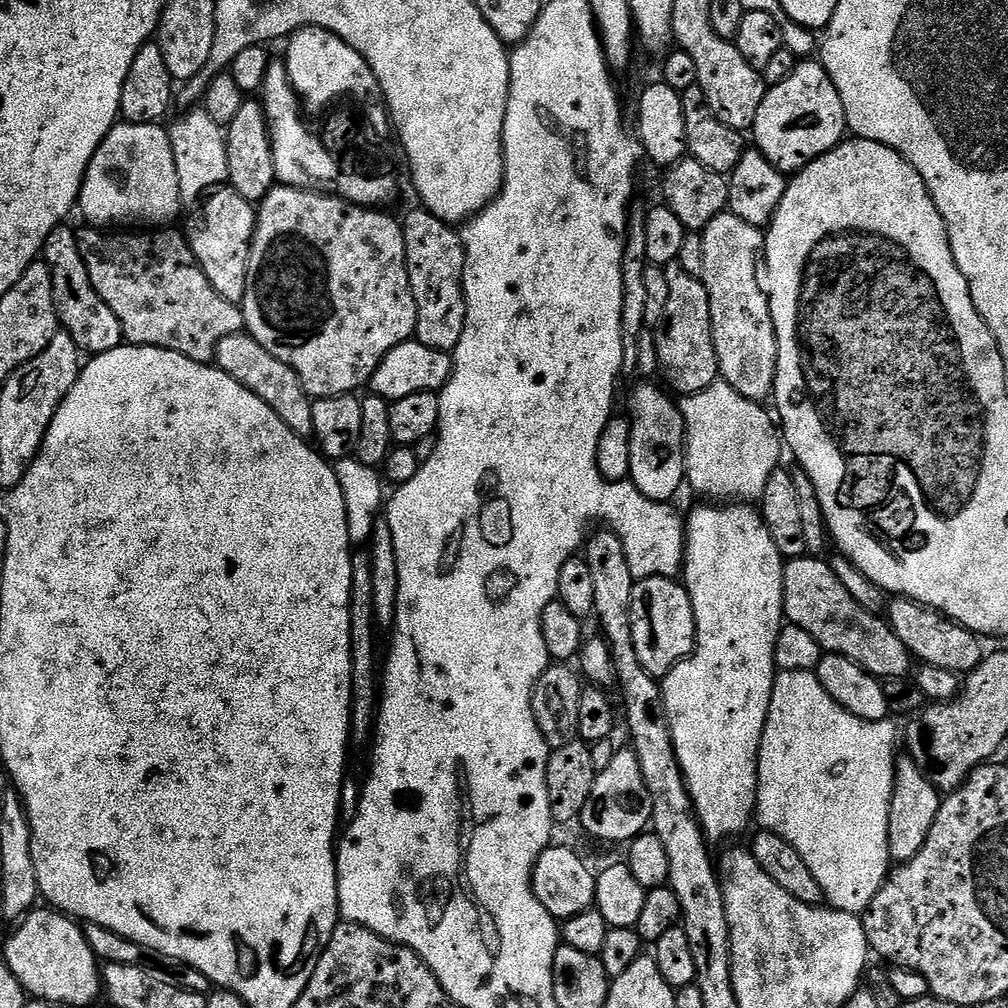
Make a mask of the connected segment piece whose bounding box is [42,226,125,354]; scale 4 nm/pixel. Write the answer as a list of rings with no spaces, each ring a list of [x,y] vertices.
[[[68,227],[54,229],[46,238],[42,253],[54,278],[54,306],[60,319],[60,327],[70,334],[70,338],[74,338],[81,353],[109,352],[125,343],[124,331],[118,318],[114,318],[114,310],[110,310],[110,306],[102,302],[98,290],[94,290],[94,282],[90,282],[88,267],[78,250],[76,228]]]

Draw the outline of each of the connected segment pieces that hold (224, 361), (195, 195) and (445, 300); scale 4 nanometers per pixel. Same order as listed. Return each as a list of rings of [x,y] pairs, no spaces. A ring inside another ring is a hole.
[[[247,331],[235,332],[222,338],[218,342],[214,364],[230,374],[234,382],[246,386],[250,394],[258,394],[258,398],[262,398],[262,402],[266,402],[266,406],[270,406],[270,410],[274,410],[274,414],[278,414],[278,418],[282,418],[282,422],[286,422],[294,434],[305,438],[312,436],[313,397],[304,389],[298,374],[294,374],[286,362],[274,358],[274,354],[270,354],[270,350],[266,350],[266,346],[259,344]]]
[[[196,106],[185,112],[188,113],[185,116],[178,117],[173,122],[172,128],[170,127],[168,132],[168,137],[174,150],[174,164],[178,166],[180,198],[185,205],[188,205],[194,203],[196,199],[199,201],[205,194],[221,187],[228,180],[229,155],[225,129],[218,122],[214,122],[214,118],[210,118],[210,114],[206,114],[203,107]]]
[[[416,206],[413,212],[402,216],[404,241],[406,242],[406,266],[410,274],[410,290],[414,290],[414,302],[418,310],[415,339],[421,340],[434,350],[451,353],[462,338],[466,326],[466,298],[464,297],[464,243],[453,225],[430,214],[423,206]]]

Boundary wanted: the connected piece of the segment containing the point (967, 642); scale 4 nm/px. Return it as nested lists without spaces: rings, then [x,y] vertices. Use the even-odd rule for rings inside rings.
[[[893,599],[887,605],[886,619],[902,646],[906,646],[906,650],[911,652],[921,665],[929,664],[947,672],[967,674],[984,661],[986,648],[980,645],[982,640],[977,633],[962,627],[944,613],[937,612],[935,608],[919,604],[917,600]]]

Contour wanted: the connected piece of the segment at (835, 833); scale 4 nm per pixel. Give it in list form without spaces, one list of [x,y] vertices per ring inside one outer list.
[[[780,672],[772,687],[770,710],[760,743],[758,790],[756,791],[754,816],[758,824],[760,820],[759,827],[763,831],[778,834],[778,838],[790,842],[790,846],[794,846],[794,850],[798,850],[798,854],[802,854],[802,862],[806,862],[806,866],[810,866],[810,874],[814,874],[814,878],[818,878],[818,886],[822,886],[825,901],[840,912],[863,914],[870,906],[874,894],[878,894],[878,890],[887,880],[890,871],[887,826],[890,822],[891,792],[894,790],[895,768],[898,759],[898,753],[896,753],[898,736],[897,733],[896,736],[892,733],[892,723],[891,719],[854,718],[854,714],[842,710],[842,706],[838,706],[838,702],[834,702],[834,698],[830,698],[830,694],[826,694],[826,690],[822,690],[822,682],[818,682],[815,672]]]

